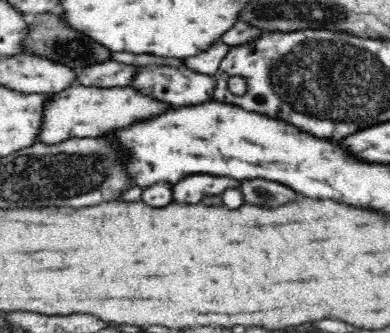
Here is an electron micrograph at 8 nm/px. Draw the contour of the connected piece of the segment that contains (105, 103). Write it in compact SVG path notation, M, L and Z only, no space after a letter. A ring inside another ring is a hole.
M74 84L72 88L54 96L52 104L46 110L44 134L42 140L46 144L56 144L66 138L94 138L104 136L110 132L126 130L138 122L158 118L170 110L168 102L156 100L154 96L136 90L134 86L126 88L98 88L98 86L80 86Z

